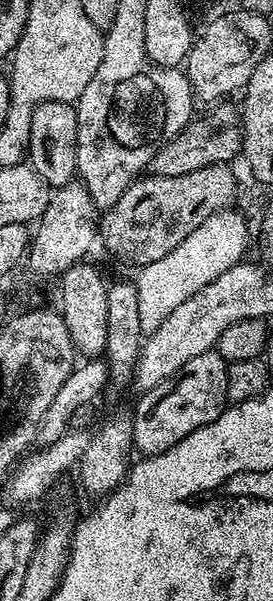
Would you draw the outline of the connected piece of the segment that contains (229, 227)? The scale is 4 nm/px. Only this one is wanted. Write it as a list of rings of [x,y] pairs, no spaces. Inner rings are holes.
[[[227,208],[206,217],[170,254],[139,271],[136,284],[143,333],[155,331],[177,305],[184,304],[200,288],[206,287],[228,268],[237,266],[245,257],[244,252],[250,241],[246,219],[242,213],[233,210]]]

